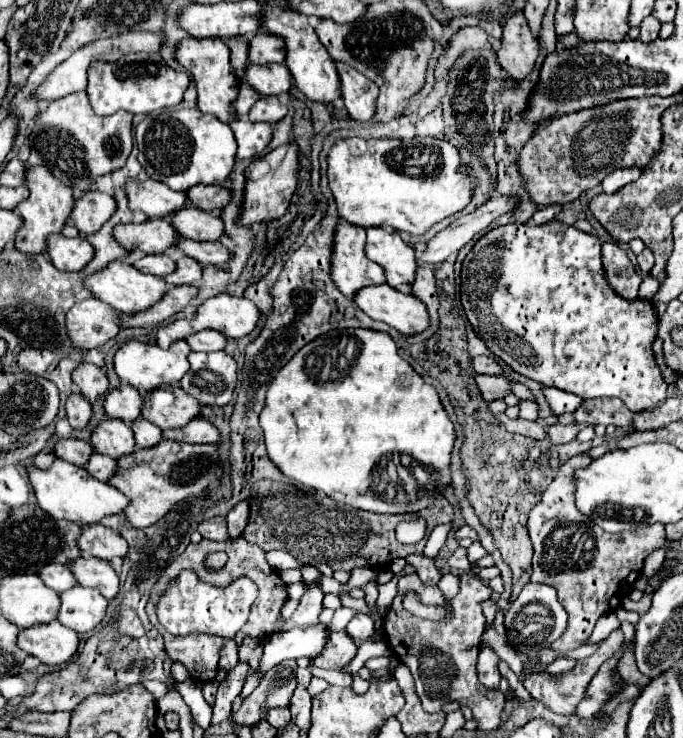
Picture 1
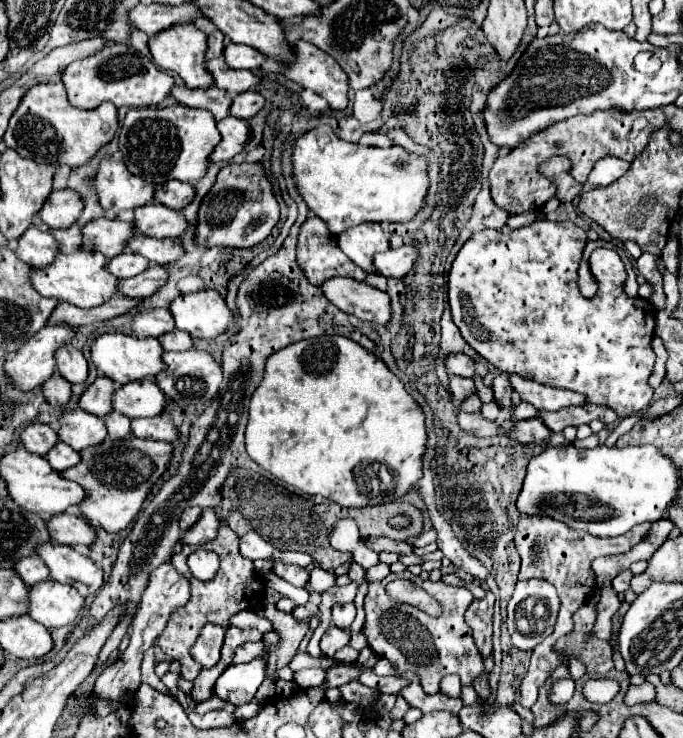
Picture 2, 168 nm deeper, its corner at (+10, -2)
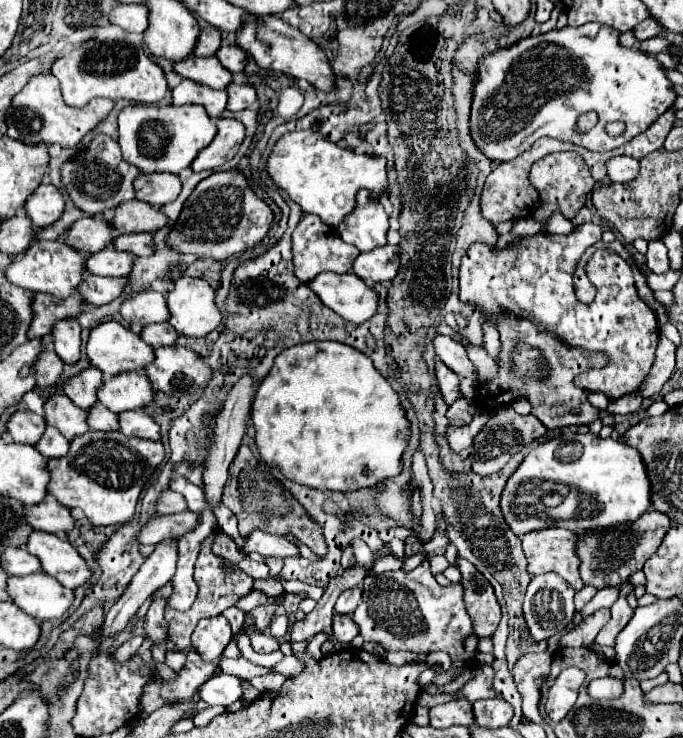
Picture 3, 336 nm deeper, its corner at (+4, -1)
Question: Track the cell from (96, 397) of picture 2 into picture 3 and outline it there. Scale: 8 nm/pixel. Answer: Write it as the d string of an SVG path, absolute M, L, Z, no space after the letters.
M90 367L80 375L68 379L62 389L64 389L64 395L74 401L74 405L88 411L98 403L98 389L102 387L102 383L104 383L102 371L98 371L96 367Z

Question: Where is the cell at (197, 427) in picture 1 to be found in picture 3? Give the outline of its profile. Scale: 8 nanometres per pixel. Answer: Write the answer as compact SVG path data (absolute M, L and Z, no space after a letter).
M144 411L120 413L120 431L128 437L142 437L150 441L160 441L160 425Z

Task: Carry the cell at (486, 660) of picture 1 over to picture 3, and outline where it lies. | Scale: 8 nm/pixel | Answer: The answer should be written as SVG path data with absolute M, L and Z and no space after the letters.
M458 557L458 569L462 573L464 599L468 615L472 617L478 637L492 637L500 621L500 605L488 579L466 559Z

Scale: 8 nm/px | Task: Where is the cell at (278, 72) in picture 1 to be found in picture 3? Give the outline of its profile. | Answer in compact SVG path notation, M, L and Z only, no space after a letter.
M190 57L186 63L174 63L174 69L178 75L188 77L196 83L208 85L212 89L226 89L234 79L232 73L226 71L218 57Z

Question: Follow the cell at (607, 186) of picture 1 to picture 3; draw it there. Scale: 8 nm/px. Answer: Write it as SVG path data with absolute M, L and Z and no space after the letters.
M612 157L608 163L608 179L614 183L628 183L640 171L640 161L634 157Z

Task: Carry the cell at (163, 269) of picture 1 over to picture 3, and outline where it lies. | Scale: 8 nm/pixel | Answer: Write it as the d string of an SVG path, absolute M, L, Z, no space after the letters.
M114 245L90 255L86 261L86 269L92 275L102 275L102 277L126 277L130 275L132 267L134 267L132 253L118 251Z

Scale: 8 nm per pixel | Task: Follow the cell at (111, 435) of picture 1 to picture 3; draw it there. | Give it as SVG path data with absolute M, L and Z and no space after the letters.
M62 393L52 395L46 401L44 409L46 409L46 417L44 417L46 423L52 425L52 427L56 427L68 441L72 441L72 439L76 439L76 437L80 437L80 435L84 435L84 433L90 431L88 421L86 421L88 413L82 411L80 407L76 407Z

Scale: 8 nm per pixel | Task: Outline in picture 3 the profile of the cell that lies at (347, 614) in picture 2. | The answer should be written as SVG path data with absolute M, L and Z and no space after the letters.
M360 587L348 589L348 591L344 591L344 593L338 597L334 611L336 611L338 615L352 615L360 601L362 601L362 589L360 589Z

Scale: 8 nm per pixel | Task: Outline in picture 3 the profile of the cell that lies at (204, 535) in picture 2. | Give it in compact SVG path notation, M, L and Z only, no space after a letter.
M184 511L174 515L160 515L152 519L146 527L140 531L140 543L144 545L156 545L166 539L182 539L186 533L194 531L200 523L200 513L196 511Z

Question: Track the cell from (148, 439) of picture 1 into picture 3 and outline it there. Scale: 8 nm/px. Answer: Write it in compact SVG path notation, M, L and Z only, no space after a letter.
M96 403L96 407L92 407L88 411L88 423L96 431L120 431L118 415L114 411L108 411L106 407L102 407L102 403Z

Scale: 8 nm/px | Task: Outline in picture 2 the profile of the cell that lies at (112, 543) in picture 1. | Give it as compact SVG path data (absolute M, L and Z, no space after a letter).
M68 512L50 516L50 520L46 520L46 526L50 532L50 540L56 544L90 546L96 540L96 532L92 530L92 526Z

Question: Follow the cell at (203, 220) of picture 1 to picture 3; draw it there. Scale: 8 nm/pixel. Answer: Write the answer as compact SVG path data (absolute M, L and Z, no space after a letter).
M130 201L114 209L112 225L118 233L154 233L168 225L168 217L150 203Z

